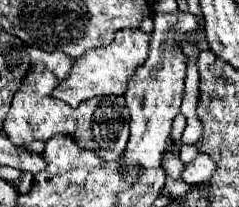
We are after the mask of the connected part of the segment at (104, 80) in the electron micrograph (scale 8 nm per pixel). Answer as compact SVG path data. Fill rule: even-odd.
M121 29L115 33L115 39L101 49L91 49L83 53L79 59L73 61L71 73L67 79L63 79L51 93L53 97L65 101L71 107L77 107L77 103L87 101L95 95L123 95L125 85L129 77L135 73L139 65L145 63L149 51L149 35L141 29Z

